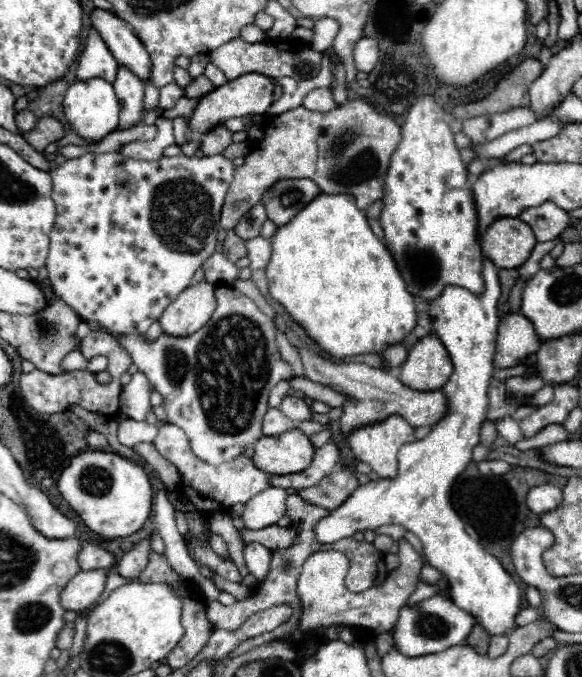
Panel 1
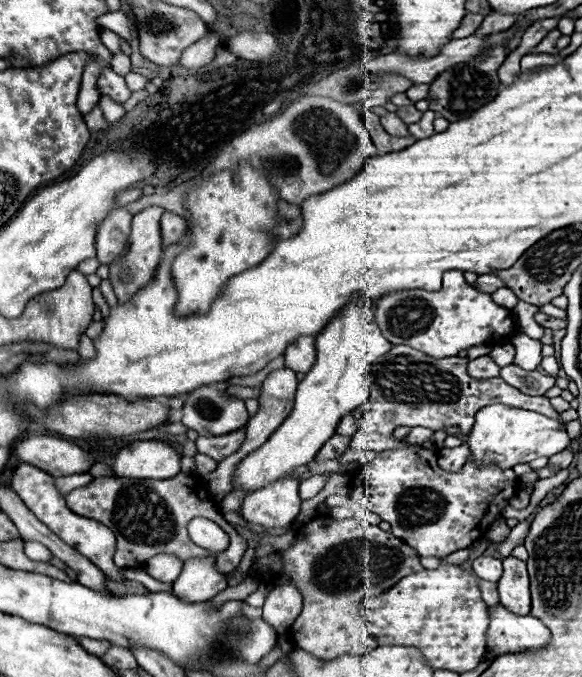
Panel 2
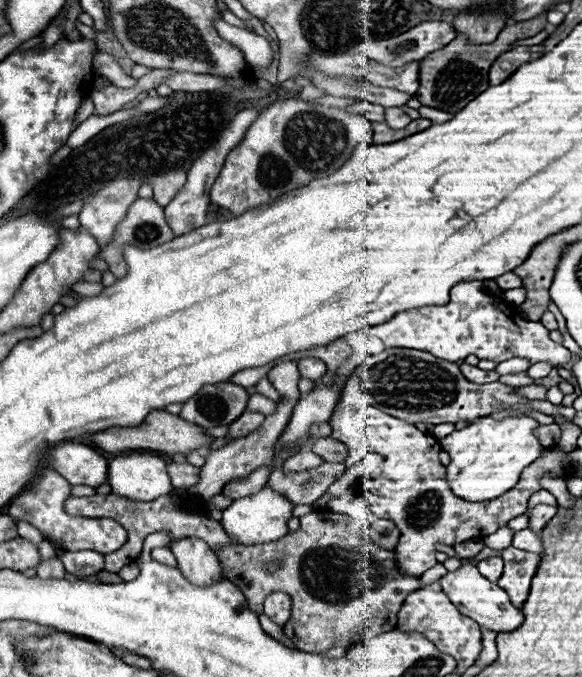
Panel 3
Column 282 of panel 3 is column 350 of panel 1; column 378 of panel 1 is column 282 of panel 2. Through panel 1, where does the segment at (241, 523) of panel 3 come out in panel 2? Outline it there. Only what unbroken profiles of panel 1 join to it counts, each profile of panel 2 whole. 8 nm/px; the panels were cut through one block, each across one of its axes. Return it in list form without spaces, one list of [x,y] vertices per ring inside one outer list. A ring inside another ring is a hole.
[[[296,476],[282,478],[272,486],[252,492],[242,502],[242,516],[252,524],[266,528],[290,526],[300,514],[302,498],[298,494],[300,480]]]

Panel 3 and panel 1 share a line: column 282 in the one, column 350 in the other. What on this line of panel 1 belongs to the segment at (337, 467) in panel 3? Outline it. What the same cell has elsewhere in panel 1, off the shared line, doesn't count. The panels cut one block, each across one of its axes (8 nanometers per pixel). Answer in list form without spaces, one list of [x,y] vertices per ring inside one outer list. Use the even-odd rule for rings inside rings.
[[[338,470],[336,476],[330,474],[330,476],[326,476],[326,478],[322,478],[316,486],[298,490],[298,496],[304,498],[306,502],[316,504],[316,506],[334,510],[334,508],[338,508],[358,486],[360,486],[360,484],[358,484],[358,480],[356,480],[354,472],[350,472],[350,470]]]

